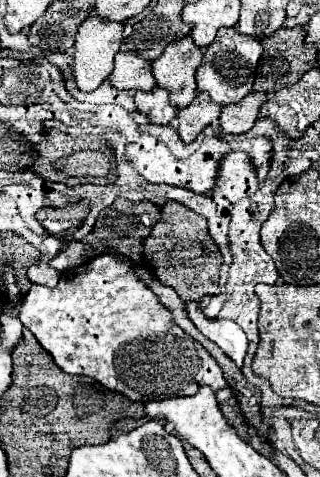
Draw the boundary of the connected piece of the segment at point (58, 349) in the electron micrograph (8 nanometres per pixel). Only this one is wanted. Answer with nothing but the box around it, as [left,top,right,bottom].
[20,254,228,402]

